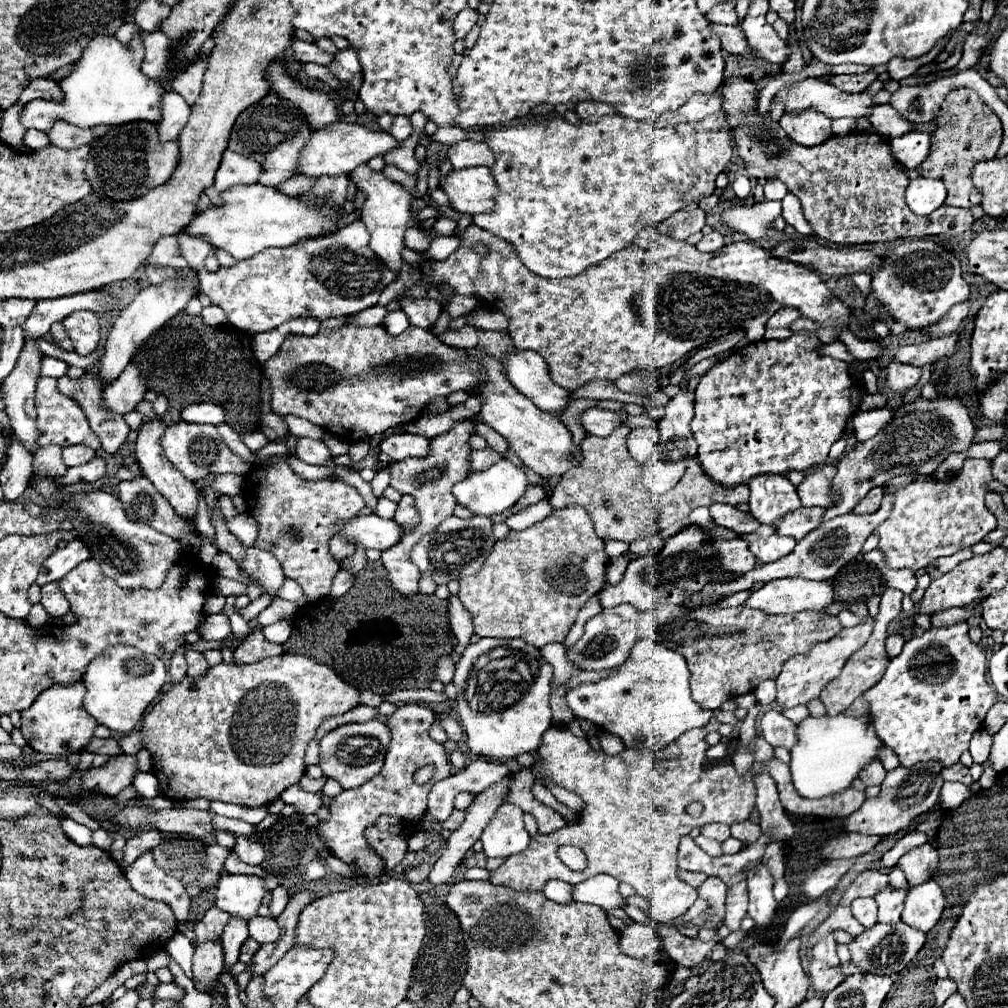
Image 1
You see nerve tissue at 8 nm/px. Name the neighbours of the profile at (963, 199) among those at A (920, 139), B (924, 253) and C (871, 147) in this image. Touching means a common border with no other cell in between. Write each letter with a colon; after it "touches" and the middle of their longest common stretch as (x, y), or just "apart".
A: touches (928, 154)
B: apart
C: touches (956, 206)

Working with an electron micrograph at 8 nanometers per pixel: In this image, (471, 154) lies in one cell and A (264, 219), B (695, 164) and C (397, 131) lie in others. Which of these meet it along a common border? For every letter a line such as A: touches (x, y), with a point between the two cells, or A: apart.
A: apart
B: touches (492, 153)
C: apart

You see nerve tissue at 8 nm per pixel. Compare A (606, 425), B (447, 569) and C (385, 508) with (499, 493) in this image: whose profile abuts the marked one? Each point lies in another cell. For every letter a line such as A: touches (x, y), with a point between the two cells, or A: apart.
A: apart
B: touches (482, 515)
C: apart

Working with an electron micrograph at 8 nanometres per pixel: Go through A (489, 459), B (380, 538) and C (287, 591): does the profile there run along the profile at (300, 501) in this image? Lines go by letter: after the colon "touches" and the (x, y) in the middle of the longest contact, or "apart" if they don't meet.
A: apart
B: touches (346, 521)
C: touches (300, 587)

